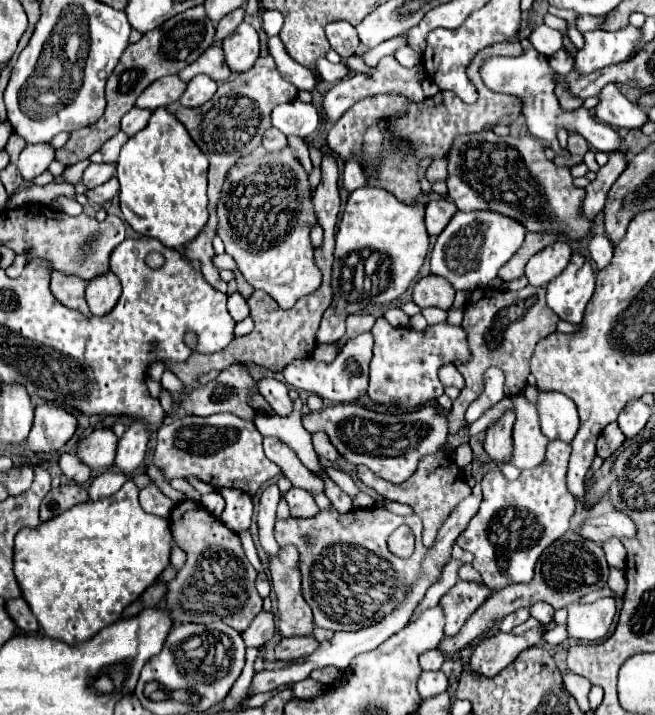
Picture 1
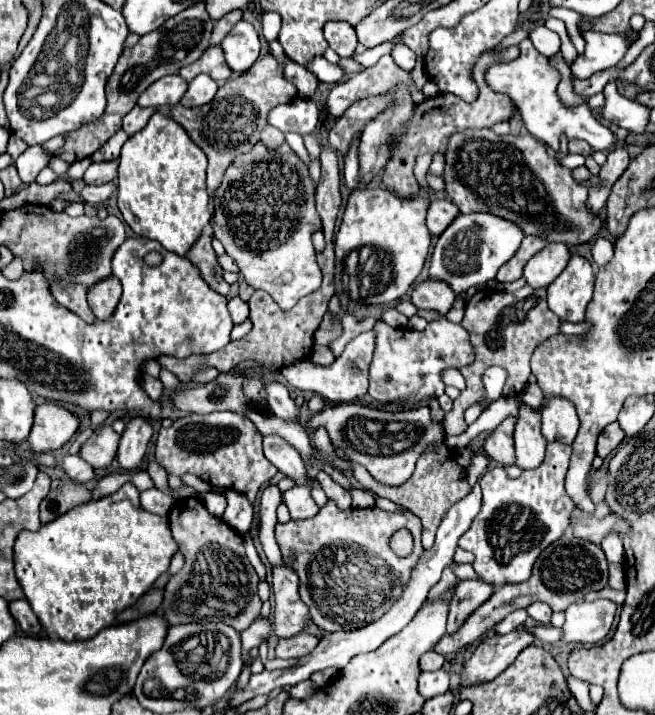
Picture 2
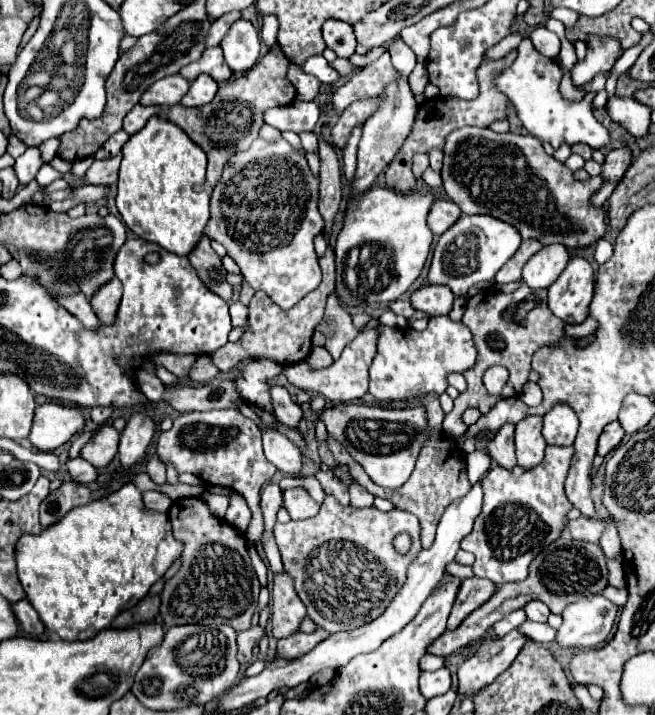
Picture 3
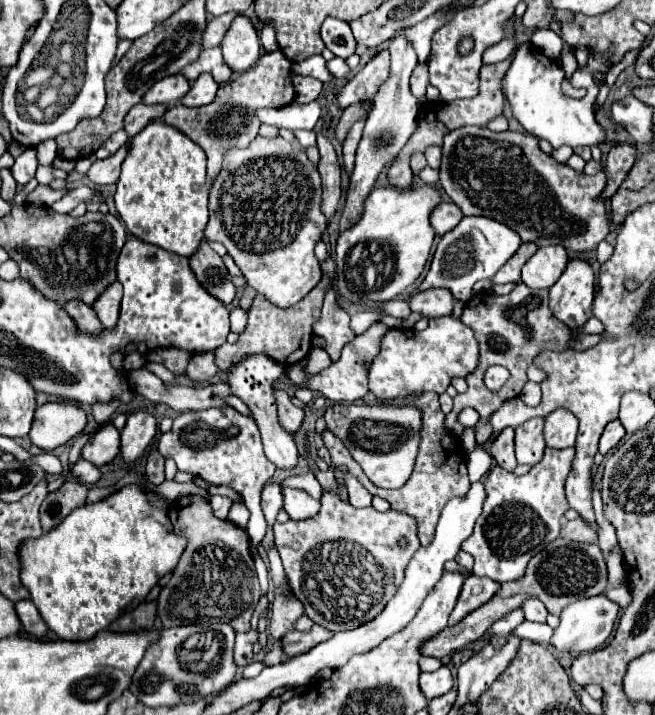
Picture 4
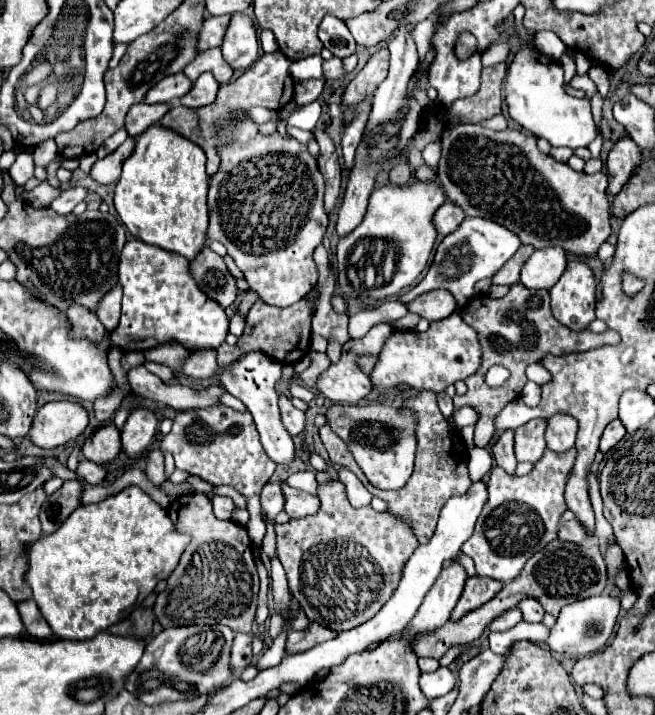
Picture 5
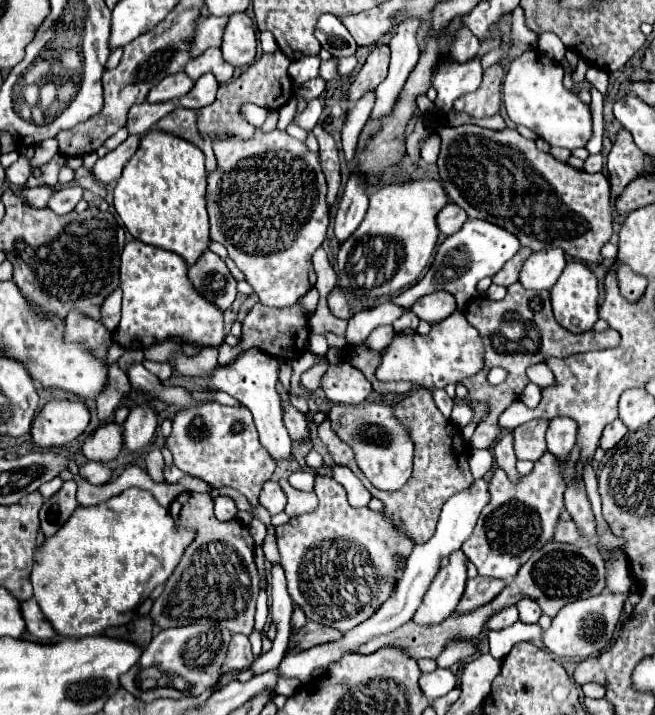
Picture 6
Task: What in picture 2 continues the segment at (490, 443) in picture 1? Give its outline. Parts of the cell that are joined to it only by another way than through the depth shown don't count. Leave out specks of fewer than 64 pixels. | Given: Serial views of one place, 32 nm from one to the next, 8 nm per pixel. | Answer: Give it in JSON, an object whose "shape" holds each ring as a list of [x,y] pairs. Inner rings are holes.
{"shape":[[[508,416],[508,420],[504,420],[504,424],[500,424],[500,428],[492,430],[484,442],[484,450],[486,454],[506,466],[506,464],[514,464],[514,442],[512,442],[512,432],[514,432],[514,416]]]}

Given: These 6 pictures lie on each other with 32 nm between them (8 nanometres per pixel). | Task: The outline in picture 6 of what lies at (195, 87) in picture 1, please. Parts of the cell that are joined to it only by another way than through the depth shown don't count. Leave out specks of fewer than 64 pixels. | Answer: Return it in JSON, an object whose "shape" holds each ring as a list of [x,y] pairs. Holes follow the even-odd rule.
{"shape":[[[204,74],[194,82],[194,88],[184,98],[180,98],[180,106],[192,110],[204,108],[216,100],[216,90],[218,90],[216,78],[212,74]]]}

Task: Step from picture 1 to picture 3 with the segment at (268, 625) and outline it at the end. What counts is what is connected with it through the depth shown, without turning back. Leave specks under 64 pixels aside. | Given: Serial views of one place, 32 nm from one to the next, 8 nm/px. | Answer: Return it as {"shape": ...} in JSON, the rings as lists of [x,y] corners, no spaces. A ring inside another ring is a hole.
{"shape":[[[260,624],[250,626],[248,630],[238,634],[238,660],[240,660],[240,664],[252,662],[252,648],[258,646],[258,642],[264,634],[268,634],[268,628],[260,626]]]}

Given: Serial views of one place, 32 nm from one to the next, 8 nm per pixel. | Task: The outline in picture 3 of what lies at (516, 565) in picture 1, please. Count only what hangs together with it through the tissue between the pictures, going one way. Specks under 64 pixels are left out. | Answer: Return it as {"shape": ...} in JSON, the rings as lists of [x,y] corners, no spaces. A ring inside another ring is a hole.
{"shape":[[[546,446],[546,456],[544,460],[532,468],[526,470],[522,476],[514,478],[510,476],[510,472],[506,468],[494,466],[490,468],[484,478],[480,480],[482,490],[484,490],[484,506],[480,516],[474,522],[472,532],[460,542],[460,548],[466,552],[472,552],[476,556],[474,562],[474,574],[478,578],[486,578],[492,580],[498,588],[506,582],[520,582],[524,578],[528,578],[528,568],[532,564],[532,560],[540,554],[540,550],[548,544],[552,544],[556,538],[560,538],[562,530],[566,528],[568,522],[568,512],[572,510],[572,504],[568,504],[566,492],[564,492],[564,480],[570,468],[570,458],[574,454],[572,446]]]}

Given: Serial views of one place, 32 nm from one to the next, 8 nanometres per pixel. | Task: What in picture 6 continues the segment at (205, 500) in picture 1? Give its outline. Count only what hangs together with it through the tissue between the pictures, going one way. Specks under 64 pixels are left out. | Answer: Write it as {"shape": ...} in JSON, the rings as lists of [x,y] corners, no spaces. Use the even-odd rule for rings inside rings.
{"shape":[[[216,496],[216,498],[214,498],[214,514],[216,514],[220,520],[232,520],[236,512],[238,512],[238,510],[236,510],[232,498],[228,498],[228,496]]]}

